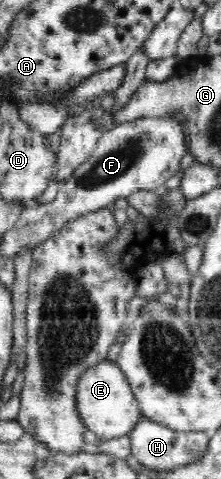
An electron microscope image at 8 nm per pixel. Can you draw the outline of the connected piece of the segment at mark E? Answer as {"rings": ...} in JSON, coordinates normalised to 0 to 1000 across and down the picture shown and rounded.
{"rings":[[[484,749],[416,762],[362,783],[344,800],[344,852],[380,889],[452,919],[588,910],[633,875],[656,871],[561,777],[525,756]]]}

